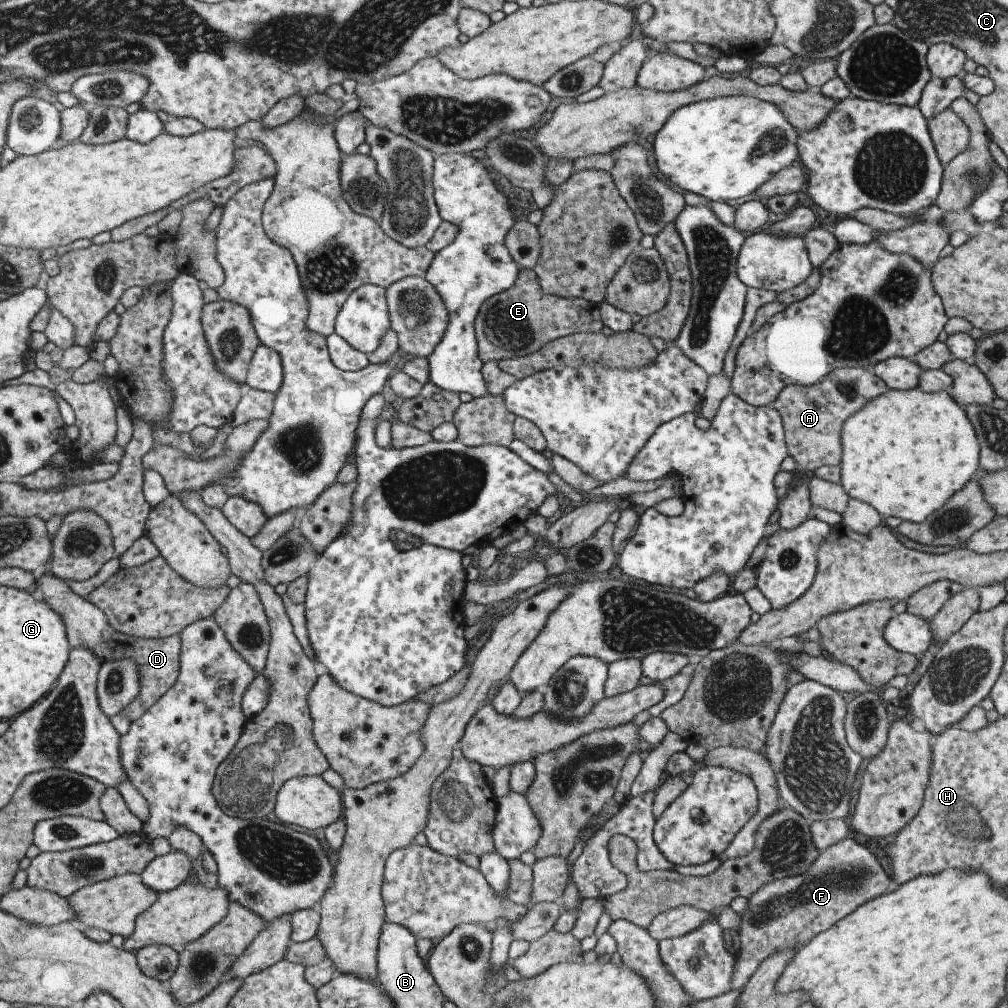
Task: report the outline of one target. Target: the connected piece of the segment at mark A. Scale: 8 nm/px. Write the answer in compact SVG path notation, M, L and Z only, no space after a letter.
M845 367L836 368L829 372L825 378L812 385L787 385L784 386L769 404L777 411L782 420L784 430L784 441L786 454L791 456L796 467L815 470L820 466L839 466L842 446L840 443L840 432L842 422L861 408L869 399L882 395L888 388L882 380L879 380L869 368Z

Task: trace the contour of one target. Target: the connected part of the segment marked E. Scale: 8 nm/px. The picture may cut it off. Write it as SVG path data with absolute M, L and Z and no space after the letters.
M520 268L513 286L481 303L474 323L477 356L482 363L522 357L549 341L573 333L594 333L603 326L594 303L548 295L539 286L532 269Z

